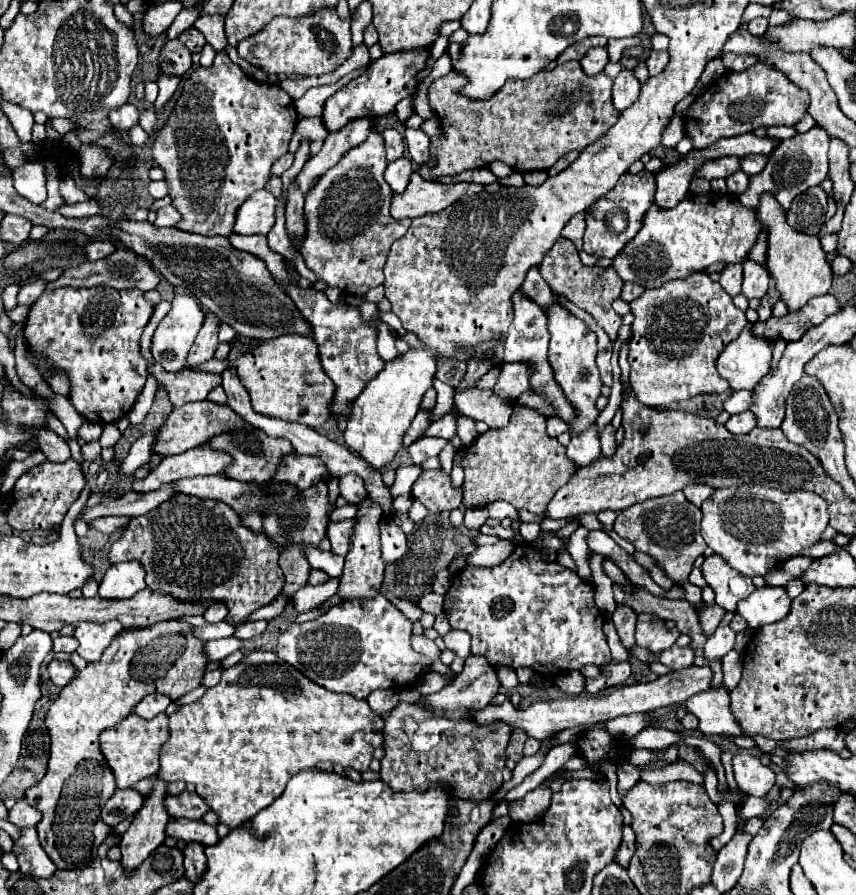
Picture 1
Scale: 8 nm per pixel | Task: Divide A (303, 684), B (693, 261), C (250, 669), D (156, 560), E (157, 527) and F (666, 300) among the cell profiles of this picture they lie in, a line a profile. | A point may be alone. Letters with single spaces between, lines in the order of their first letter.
A C
B
D E
F

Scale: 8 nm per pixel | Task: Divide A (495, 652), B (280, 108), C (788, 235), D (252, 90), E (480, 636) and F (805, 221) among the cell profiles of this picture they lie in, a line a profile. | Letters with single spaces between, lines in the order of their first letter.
A E
B D
C
F

